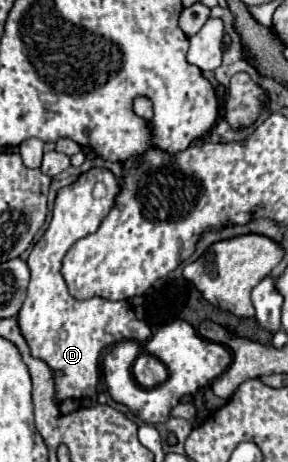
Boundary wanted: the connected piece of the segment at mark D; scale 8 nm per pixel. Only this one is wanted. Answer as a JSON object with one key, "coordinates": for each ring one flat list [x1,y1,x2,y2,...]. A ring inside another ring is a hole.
{"coordinates":[[90,169,82,173,80,179,74,181,70,187,58,191,52,223,28,257,30,285,26,301,18,313,18,327,28,343,30,355,42,359,52,369,56,401,94,397,100,379,99,368,96,368,100,351,106,345,126,339,144,343,152,335,150,327,144,321,136,319,128,301,108,301,100,297,78,301,68,293,66,281,60,273,62,259,68,249,78,239,94,233,100,227,102,219,112,209,116,193,118,179,110,171],[98,183,106,187,106,193,102,197,94,197,94,187]]}

